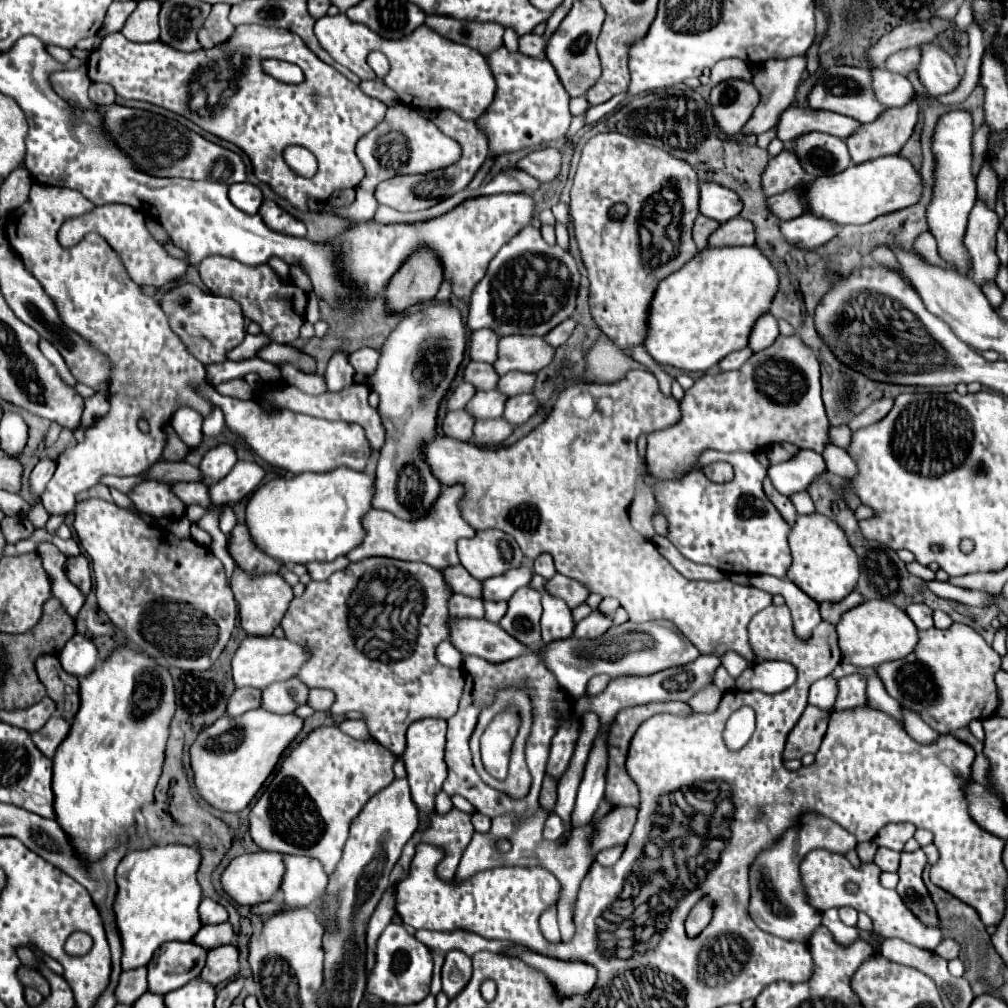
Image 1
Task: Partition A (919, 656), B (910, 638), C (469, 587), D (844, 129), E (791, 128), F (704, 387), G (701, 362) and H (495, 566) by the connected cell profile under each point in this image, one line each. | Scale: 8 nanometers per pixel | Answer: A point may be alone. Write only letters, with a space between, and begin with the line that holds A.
A
B
C
D E
F
G
H

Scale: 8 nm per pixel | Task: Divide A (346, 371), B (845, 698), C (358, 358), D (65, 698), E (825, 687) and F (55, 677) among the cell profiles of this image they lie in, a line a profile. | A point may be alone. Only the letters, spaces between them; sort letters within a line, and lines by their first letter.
A
B
C
D F
E

